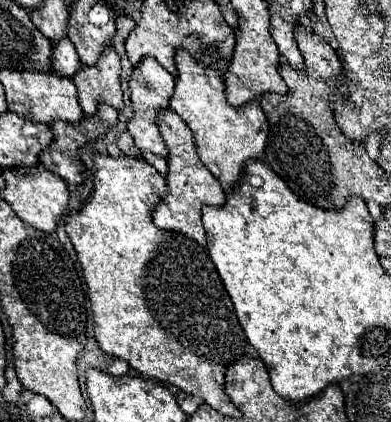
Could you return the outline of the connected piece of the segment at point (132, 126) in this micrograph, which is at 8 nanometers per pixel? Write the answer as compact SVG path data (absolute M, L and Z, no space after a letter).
M144 56L138 62L138 66L134 66L134 70L128 78L128 86L130 86L130 100L132 100L132 110L134 110L132 118L128 118L128 122L126 122L128 132L132 134L132 138L140 150L150 150L156 156L168 158L168 150L166 150L162 136L156 128L156 112L158 112L158 108L168 108L168 100L174 92L172 74L166 72L152 56Z

